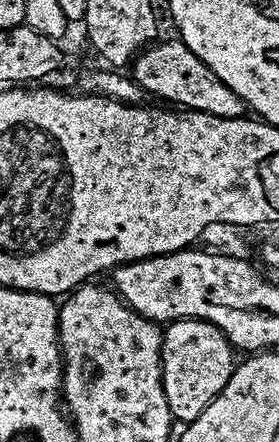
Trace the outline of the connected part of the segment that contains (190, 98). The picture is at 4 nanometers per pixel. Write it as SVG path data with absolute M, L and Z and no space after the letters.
M171 37L165 43L153 42L144 48L130 64L130 74L143 91L149 96L169 99L169 104L184 109L205 111L218 117L239 119L246 108L242 97L227 87L214 72L192 52L179 38Z

